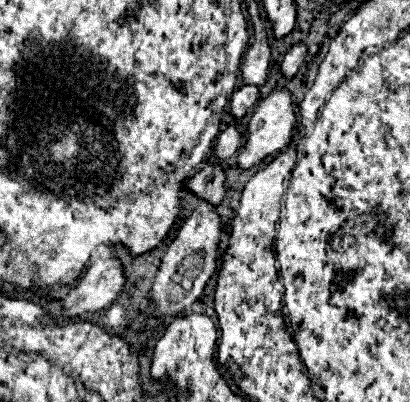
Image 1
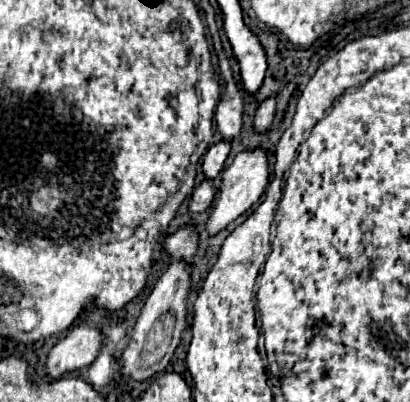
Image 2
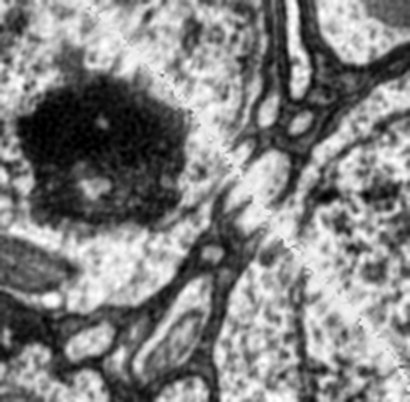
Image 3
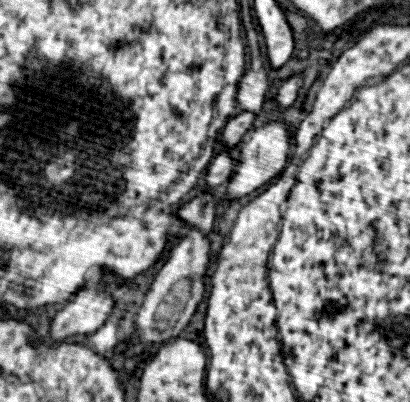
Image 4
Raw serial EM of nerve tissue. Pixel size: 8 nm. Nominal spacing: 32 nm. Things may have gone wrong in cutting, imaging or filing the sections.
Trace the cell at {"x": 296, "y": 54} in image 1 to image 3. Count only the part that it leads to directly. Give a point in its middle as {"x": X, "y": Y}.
{"x": 300, "y": 123}

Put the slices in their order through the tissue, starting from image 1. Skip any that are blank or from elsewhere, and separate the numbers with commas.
1, 4, 2, 3

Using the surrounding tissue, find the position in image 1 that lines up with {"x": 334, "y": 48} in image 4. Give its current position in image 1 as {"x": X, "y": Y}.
{"x": 334, "y": 21}

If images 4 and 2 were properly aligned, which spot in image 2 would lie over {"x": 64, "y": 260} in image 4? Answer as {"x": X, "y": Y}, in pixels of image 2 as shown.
{"x": 61, "y": 290}

